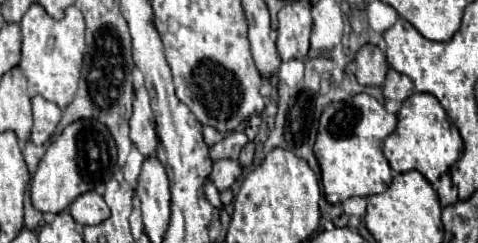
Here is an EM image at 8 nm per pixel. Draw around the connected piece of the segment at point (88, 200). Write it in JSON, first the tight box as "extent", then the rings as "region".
{"extent":[69,191,109,225],"region":[[[87,191],[71,203],[69,213],[81,225],[97,225],[109,217],[109,207],[97,191]]]}

